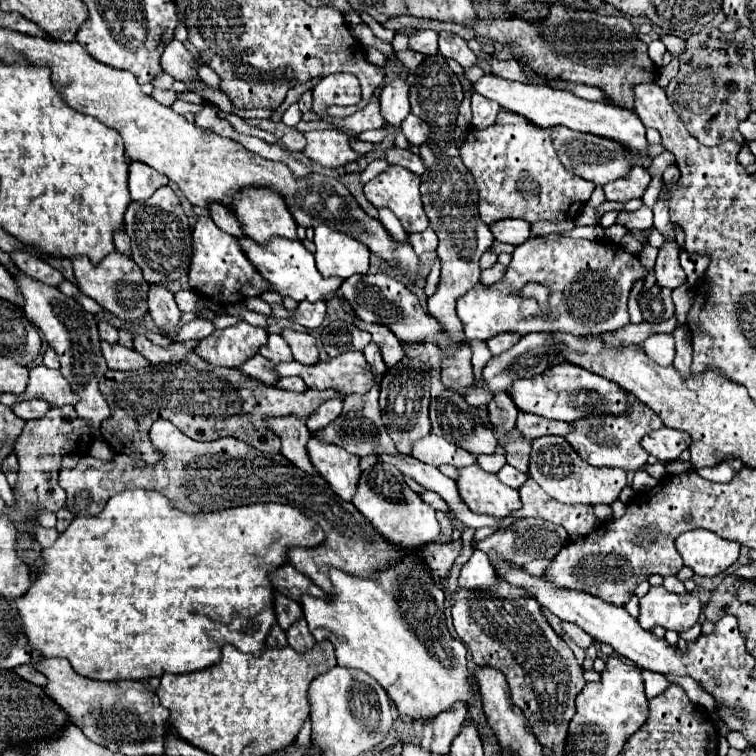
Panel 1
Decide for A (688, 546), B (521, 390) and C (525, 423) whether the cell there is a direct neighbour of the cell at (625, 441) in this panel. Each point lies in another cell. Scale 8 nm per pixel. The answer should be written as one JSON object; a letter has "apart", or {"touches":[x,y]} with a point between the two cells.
{"A":"apart","B":{"touches":[607,414]},"C":{"touches":[572,430]}}

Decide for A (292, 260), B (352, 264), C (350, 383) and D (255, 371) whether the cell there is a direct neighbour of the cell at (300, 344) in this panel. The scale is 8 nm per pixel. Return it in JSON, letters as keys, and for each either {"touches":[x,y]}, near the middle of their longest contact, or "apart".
{"A":"apart","B":"apart","C":{"touches":[305,363]},"D":"apart"}

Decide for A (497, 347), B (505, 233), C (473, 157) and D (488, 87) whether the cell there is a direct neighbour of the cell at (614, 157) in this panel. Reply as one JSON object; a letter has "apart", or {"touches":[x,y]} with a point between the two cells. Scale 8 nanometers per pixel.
{"A":"apart","B":"apart","C":{"touches":[563,164]},"D":{"touches":[600,136]}}

